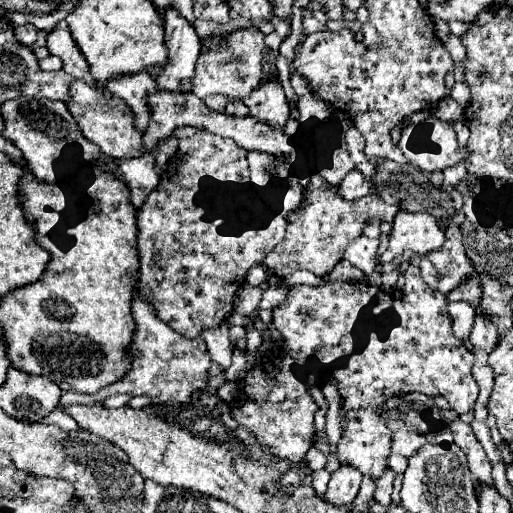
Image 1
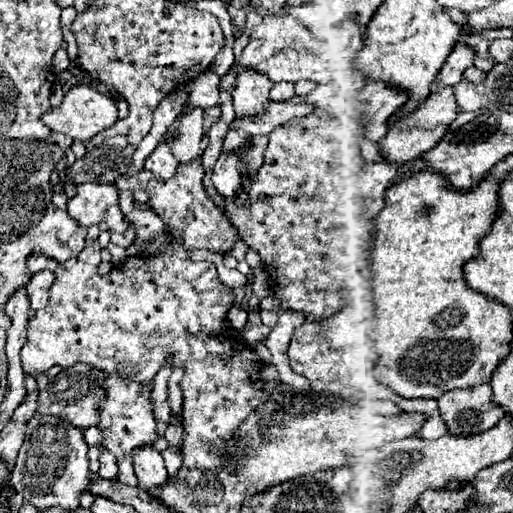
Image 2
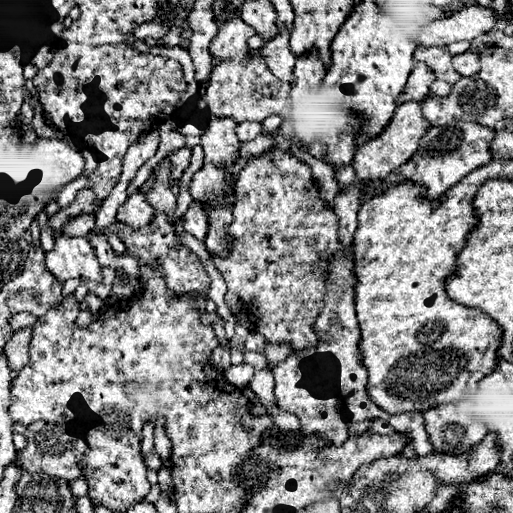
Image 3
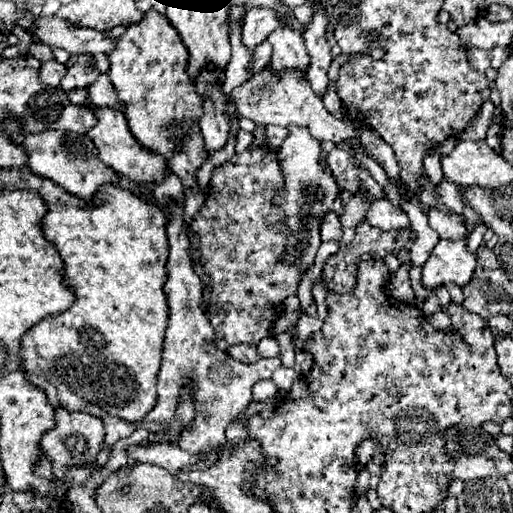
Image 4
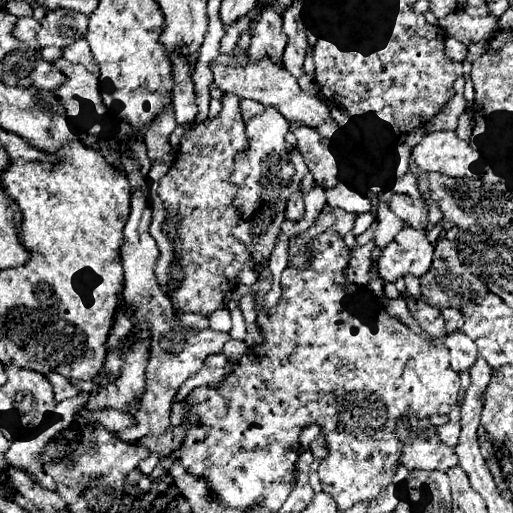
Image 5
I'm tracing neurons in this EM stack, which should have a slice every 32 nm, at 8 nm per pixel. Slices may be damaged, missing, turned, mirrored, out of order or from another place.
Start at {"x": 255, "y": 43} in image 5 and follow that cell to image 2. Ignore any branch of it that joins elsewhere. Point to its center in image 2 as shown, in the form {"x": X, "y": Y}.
{"x": 267, "y": 0}

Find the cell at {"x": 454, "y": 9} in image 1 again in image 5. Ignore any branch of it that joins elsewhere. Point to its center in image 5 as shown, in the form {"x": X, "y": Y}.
{"x": 469, "y": 30}

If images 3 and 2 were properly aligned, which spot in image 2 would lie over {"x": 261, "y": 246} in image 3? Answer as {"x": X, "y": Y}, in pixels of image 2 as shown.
{"x": 286, "y": 207}

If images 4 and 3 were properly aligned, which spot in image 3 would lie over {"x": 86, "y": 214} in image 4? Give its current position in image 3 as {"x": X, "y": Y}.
{"x": 437, "y": 207}

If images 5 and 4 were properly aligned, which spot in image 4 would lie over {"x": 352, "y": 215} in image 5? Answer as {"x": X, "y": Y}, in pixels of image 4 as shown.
{"x": 389, "y": 232}

